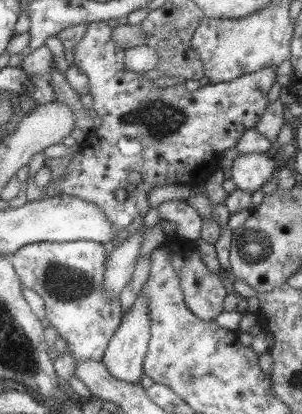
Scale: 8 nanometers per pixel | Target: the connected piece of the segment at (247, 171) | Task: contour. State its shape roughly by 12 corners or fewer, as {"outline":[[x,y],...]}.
{"outline":[[272,153],[238,154],[230,178],[252,193],[280,164]]}

